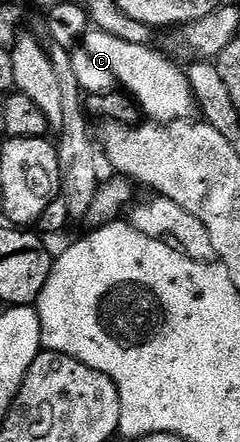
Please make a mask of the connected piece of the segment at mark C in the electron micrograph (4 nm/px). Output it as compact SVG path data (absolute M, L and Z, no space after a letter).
M91 29L86 32L82 42L73 48L72 69L76 71L76 78L82 86L83 92L94 95L102 92L113 92L115 88L121 89L138 107L139 105L142 106L142 111L146 114L145 118L149 122L165 125L189 120L193 116L190 114L195 114L196 104L193 90L187 79L187 72L154 50L153 46L134 45L131 42L120 40L119 37L114 37L110 33Z

